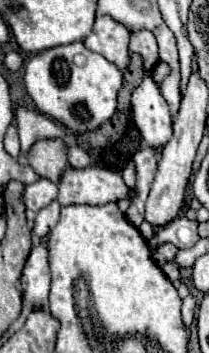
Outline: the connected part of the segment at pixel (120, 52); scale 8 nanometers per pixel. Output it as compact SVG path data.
M96 17L92 33L84 39L84 45L94 51L104 55L108 61L116 63L120 71L124 71L130 63L130 51L128 51L128 41L130 41L130 31L116 23L112 17Z

